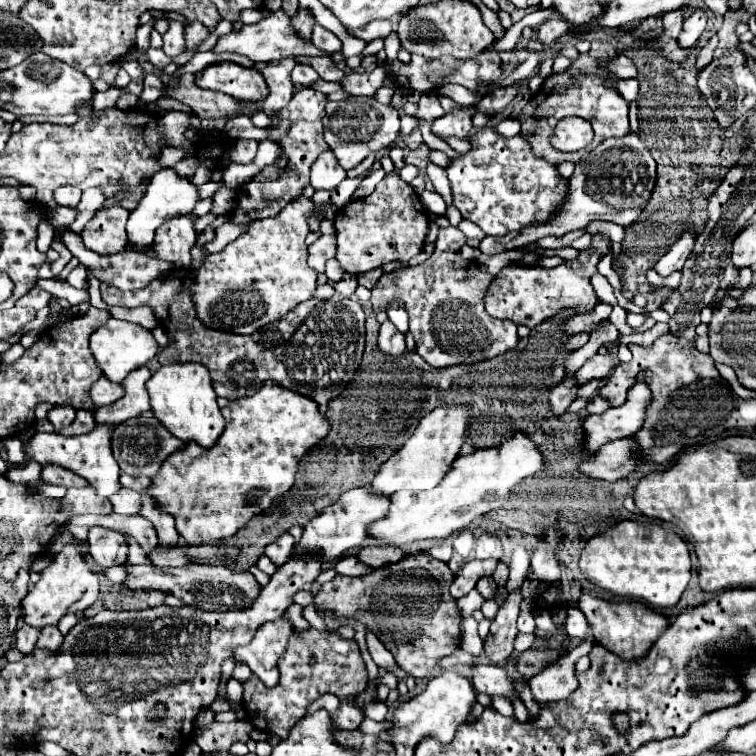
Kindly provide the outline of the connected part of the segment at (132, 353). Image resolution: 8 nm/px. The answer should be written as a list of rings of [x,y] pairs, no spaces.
[[[110,318],[104,326],[92,332],[90,336],[90,350],[96,358],[96,364],[102,370],[102,376],[108,378],[110,382],[122,382],[126,374],[138,366],[146,366],[158,352],[158,344],[152,336],[150,330],[142,328],[140,324],[124,322],[124,320],[114,320]]]

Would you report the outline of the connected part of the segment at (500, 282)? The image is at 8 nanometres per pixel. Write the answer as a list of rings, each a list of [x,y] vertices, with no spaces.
[[[594,234],[592,244],[586,250],[580,250],[574,260],[566,260],[554,268],[544,266],[526,266],[526,264],[508,264],[500,270],[488,286],[484,296],[484,308],[490,316],[512,320],[514,324],[524,324],[534,328],[544,320],[554,318],[562,308],[572,308],[578,314],[592,312],[600,298],[596,296],[590,278],[596,274],[598,262],[610,254],[610,238],[604,234]]]

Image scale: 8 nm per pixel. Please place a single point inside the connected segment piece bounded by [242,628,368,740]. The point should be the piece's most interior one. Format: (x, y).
(307, 674)

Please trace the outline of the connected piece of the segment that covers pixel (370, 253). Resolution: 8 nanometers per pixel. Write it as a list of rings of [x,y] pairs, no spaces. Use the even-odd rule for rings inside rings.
[[[388,174],[370,196],[340,208],[334,226],[338,238],[336,260],[342,264],[344,272],[364,274],[392,260],[408,262],[420,254],[426,240],[428,216],[410,184],[400,180],[396,174]]]

